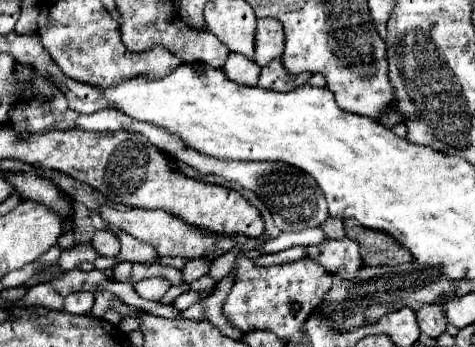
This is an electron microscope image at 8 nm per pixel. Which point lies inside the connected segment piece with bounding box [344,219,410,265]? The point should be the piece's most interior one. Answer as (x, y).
(379, 248)

